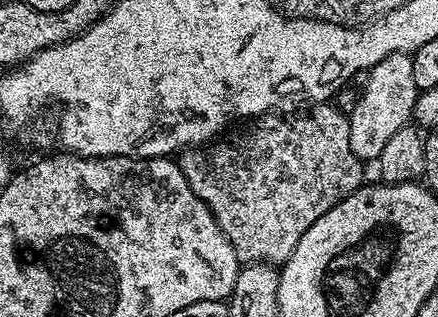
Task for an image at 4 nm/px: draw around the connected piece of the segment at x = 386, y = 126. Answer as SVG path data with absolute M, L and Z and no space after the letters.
M405 51L392 53L384 57L375 67L370 68L365 76L366 84L362 87L362 96L354 108L349 108L350 140L352 151L363 161L377 161L380 149L396 134L396 129L407 126L414 114L419 89L412 78L412 61Z

